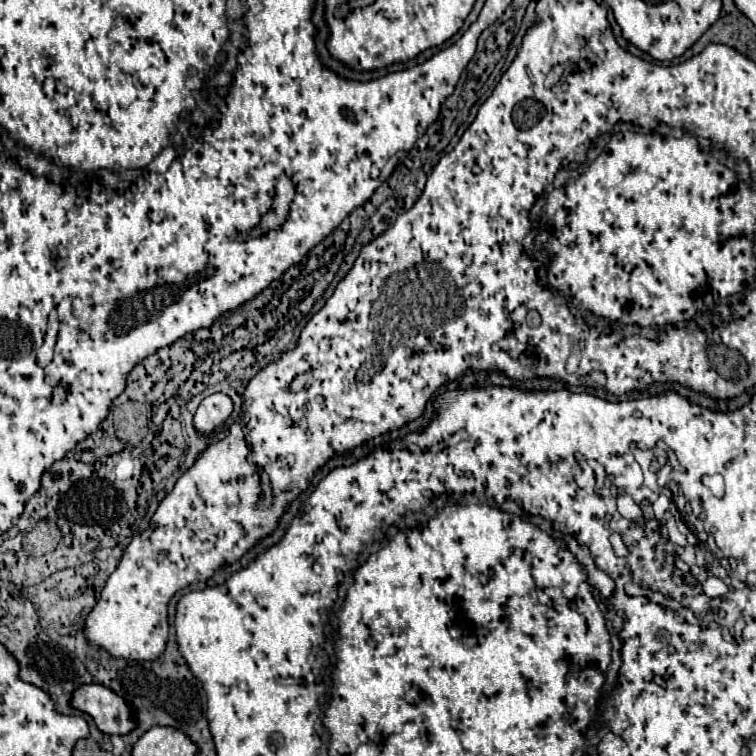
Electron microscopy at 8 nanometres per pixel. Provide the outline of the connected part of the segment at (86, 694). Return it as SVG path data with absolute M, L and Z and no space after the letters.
M86 684L72 696L72 706L90 714L104 734L128 734L136 728L132 710L122 696L102 684Z

